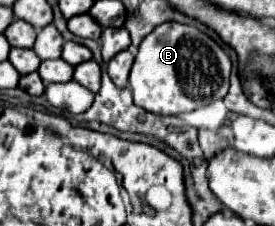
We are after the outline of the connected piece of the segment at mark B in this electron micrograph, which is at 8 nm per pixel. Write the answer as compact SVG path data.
M162 23L140 43L140 51L130 71L134 103L154 115L178 115L194 111L228 93L230 57L204 31L182 25Z

